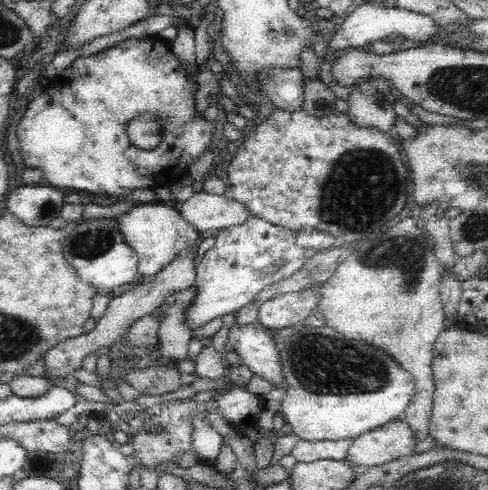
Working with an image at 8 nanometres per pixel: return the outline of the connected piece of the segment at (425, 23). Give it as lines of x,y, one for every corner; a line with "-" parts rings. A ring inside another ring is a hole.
364,2
348,12
348,16
339,29
328,37
326,55
337,50
352,47
354,49
369,49
371,42
376,40
391,41
394,37
412,42
427,44
433,36
436,25
432,24
432,17
420,13
412,13
400,7
384,7
381,4

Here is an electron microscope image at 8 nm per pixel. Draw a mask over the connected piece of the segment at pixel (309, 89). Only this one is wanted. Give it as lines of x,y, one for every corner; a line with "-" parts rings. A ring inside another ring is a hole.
306,76
302,81
304,81
304,102
301,106
306,114
320,117
336,111
337,96
327,85
322,81
313,81

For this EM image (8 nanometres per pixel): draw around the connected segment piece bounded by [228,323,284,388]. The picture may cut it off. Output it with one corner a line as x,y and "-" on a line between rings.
245,324
242,327
234,327
229,330
228,342
233,345
243,363
253,372
268,380
271,386
284,388
284,375
280,365
279,348
276,348
265,328

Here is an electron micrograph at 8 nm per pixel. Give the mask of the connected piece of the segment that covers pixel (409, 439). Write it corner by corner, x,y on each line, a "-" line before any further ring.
398,418
353,439
346,461
370,468
414,453
414,433

